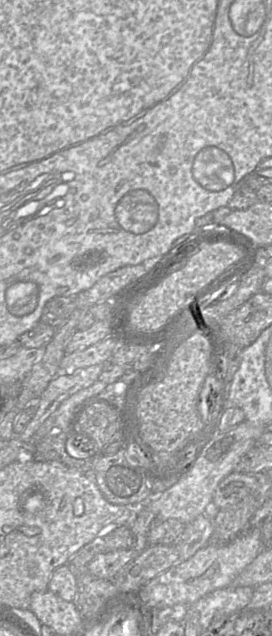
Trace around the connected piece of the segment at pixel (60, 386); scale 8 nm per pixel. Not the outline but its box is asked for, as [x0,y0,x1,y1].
[18,365,103,442]

